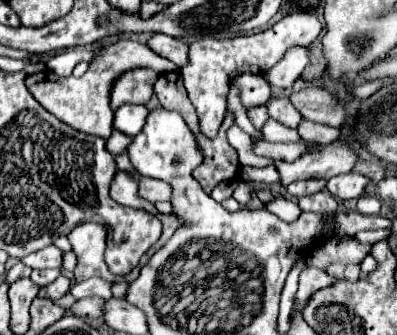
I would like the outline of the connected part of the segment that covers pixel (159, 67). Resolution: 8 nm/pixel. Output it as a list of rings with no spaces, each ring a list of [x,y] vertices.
[[[119,39],[107,47],[103,47],[103,51],[97,55],[97,59],[93,63],[89,63],[89,69],[83,77],[57,77],[51,71],[41,71],[35,75],[29,75],[25,79],[27,89],[35,95],[35,99],[53,115],[57,115],[57,119],[61,119],[63,123],[75,127],[77,131],[89,133],[89,135],[99,135],[103,139],[107,139],[113,131],[113,111],[109,107],[109,93],[113,83],[127,71],[131,69],[139,69],[139,67],[147,67],[153,69],[157,73],[167,73],[177,69],[171,61],[167,61],[165,57],[159,57],[157,53],[153,53],[147,45],[141,45],[137,41],[129,41],[129,39]]]

